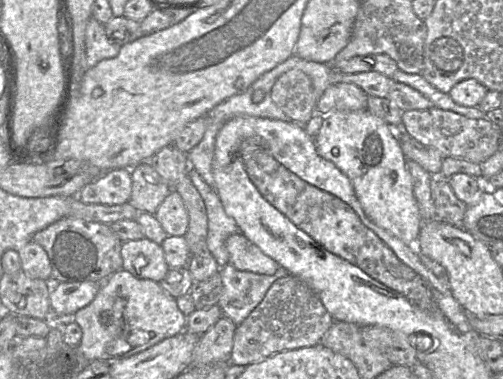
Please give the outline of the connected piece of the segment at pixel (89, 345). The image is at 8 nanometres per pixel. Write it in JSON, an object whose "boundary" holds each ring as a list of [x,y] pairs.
{"boundary":[[[121,269],[100,284],[93,301],[74,314],[74,321],[82,329],[78,348],[89,362],[127,358],[185,330],[187,317],[159,283],[138,279]]]}

